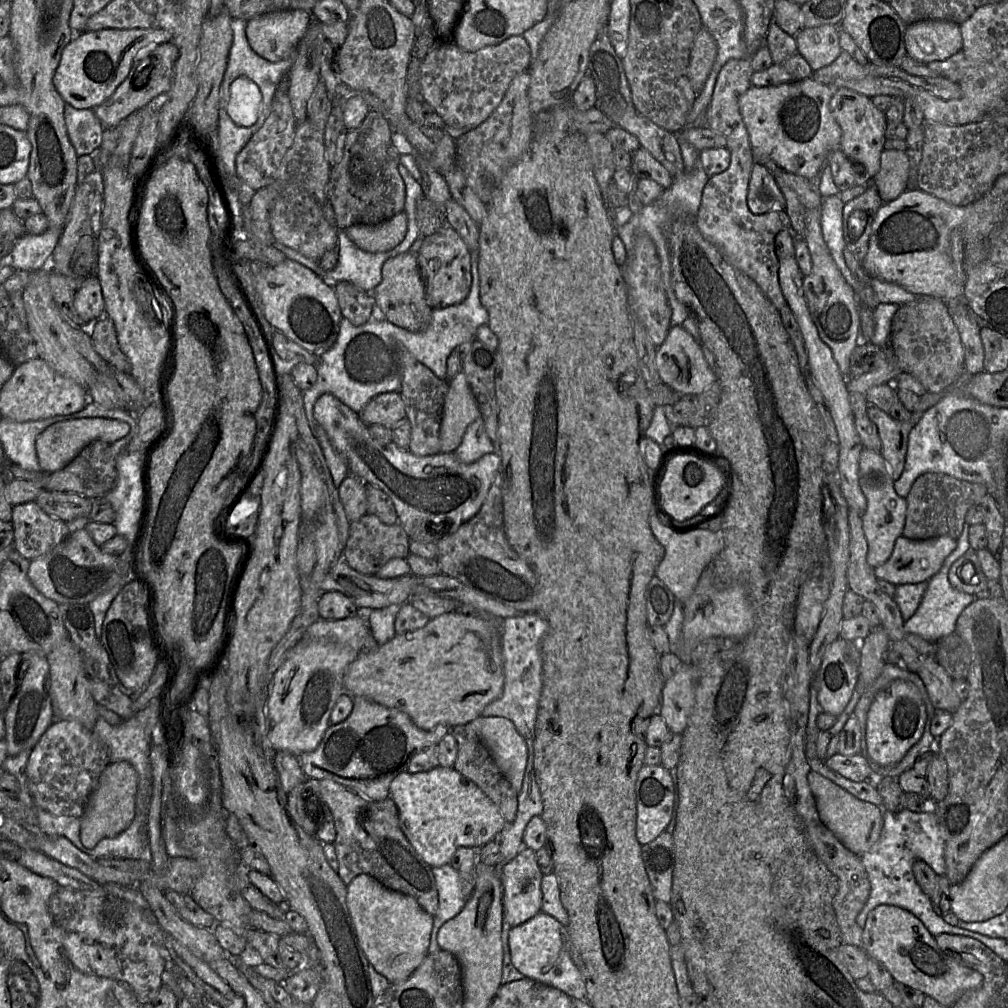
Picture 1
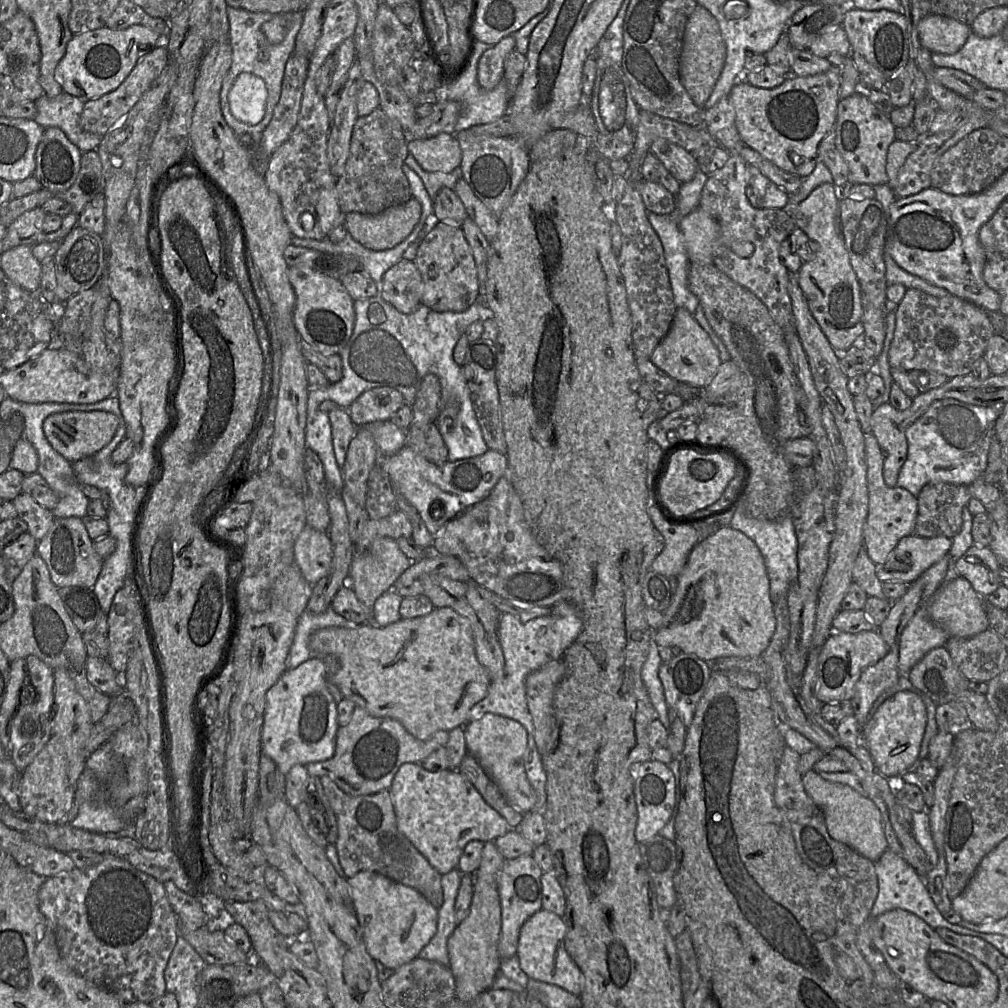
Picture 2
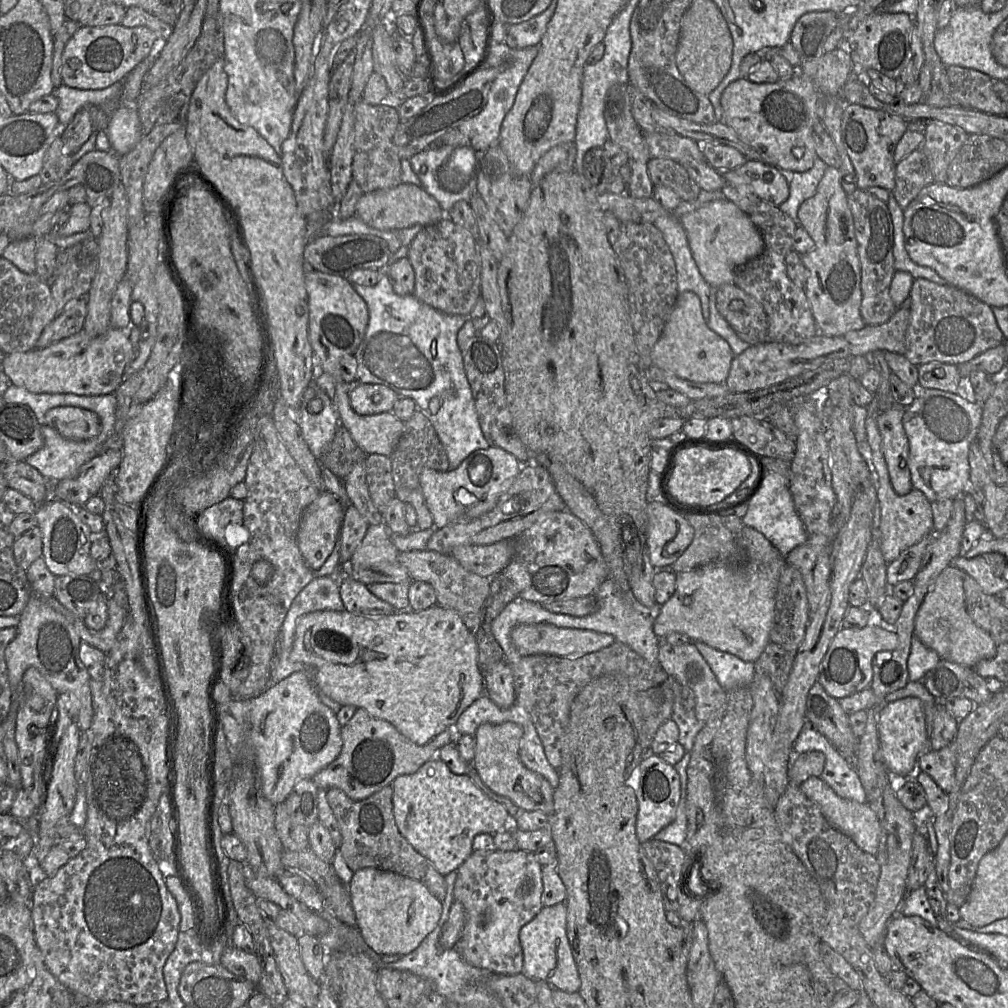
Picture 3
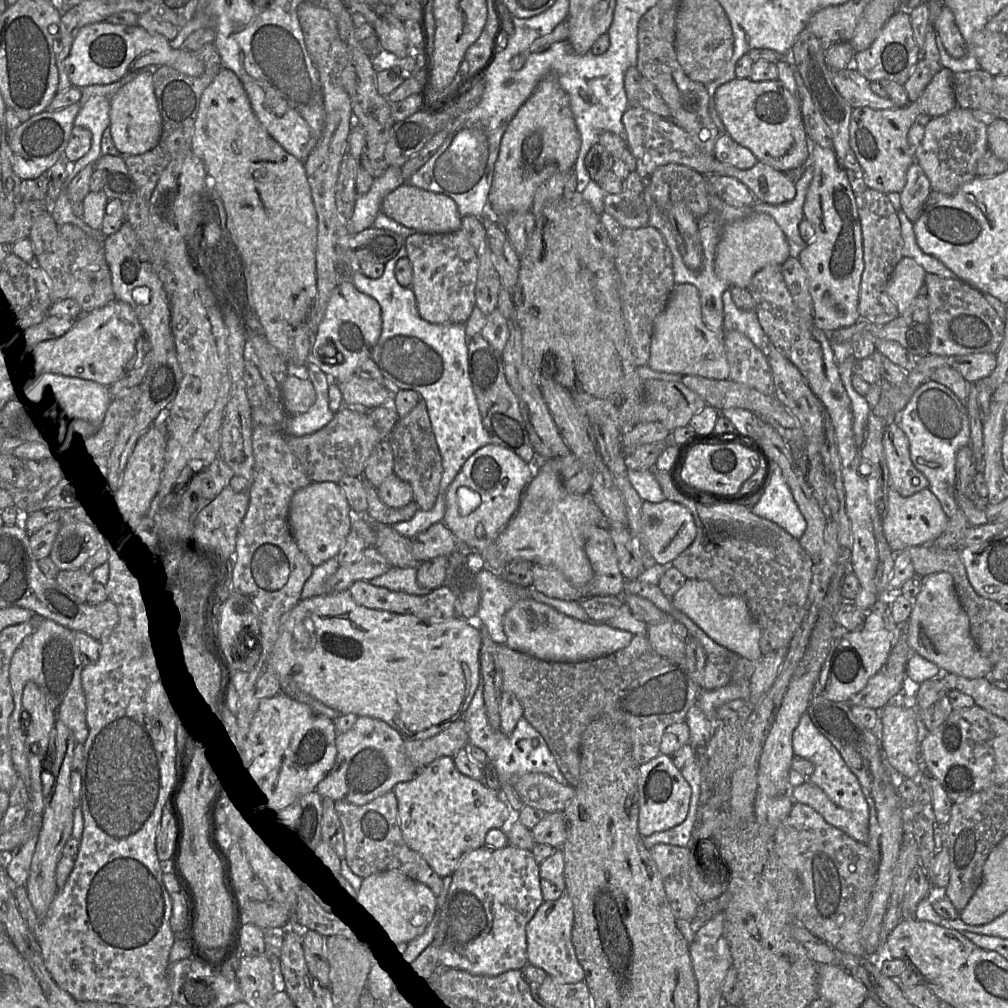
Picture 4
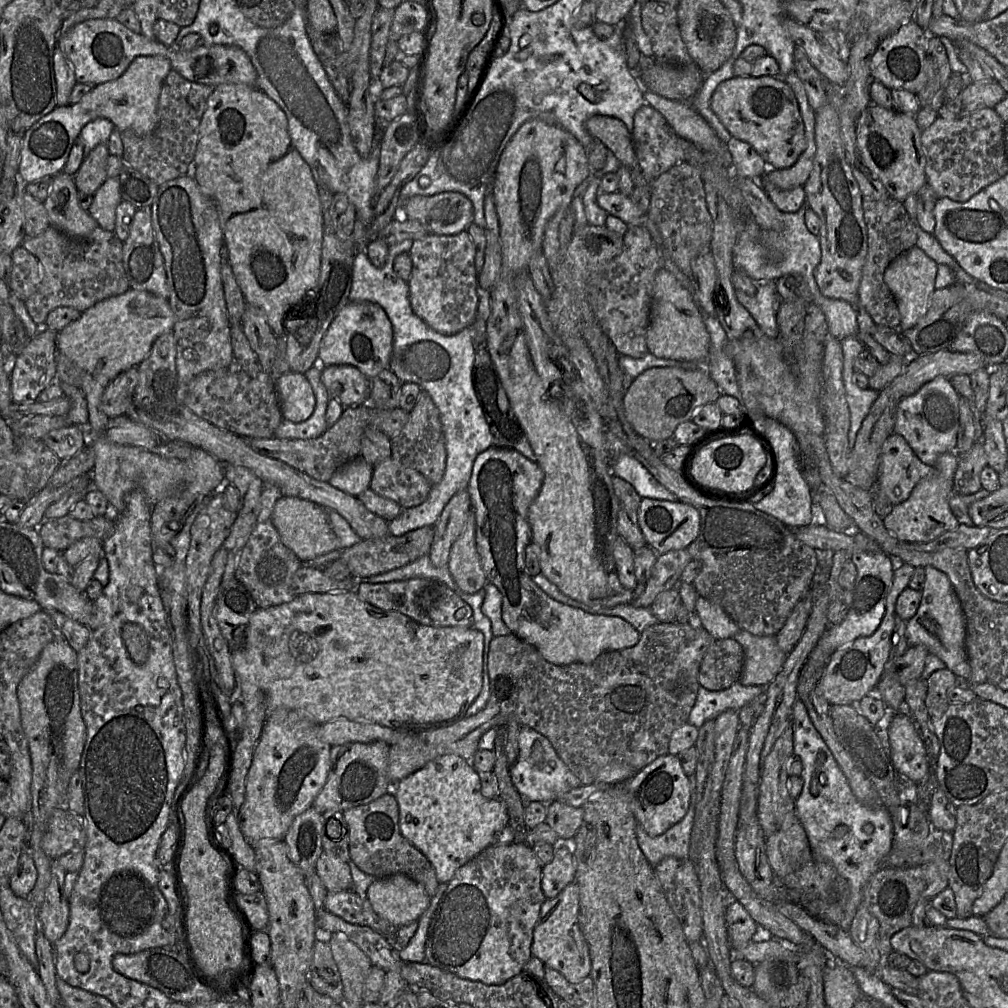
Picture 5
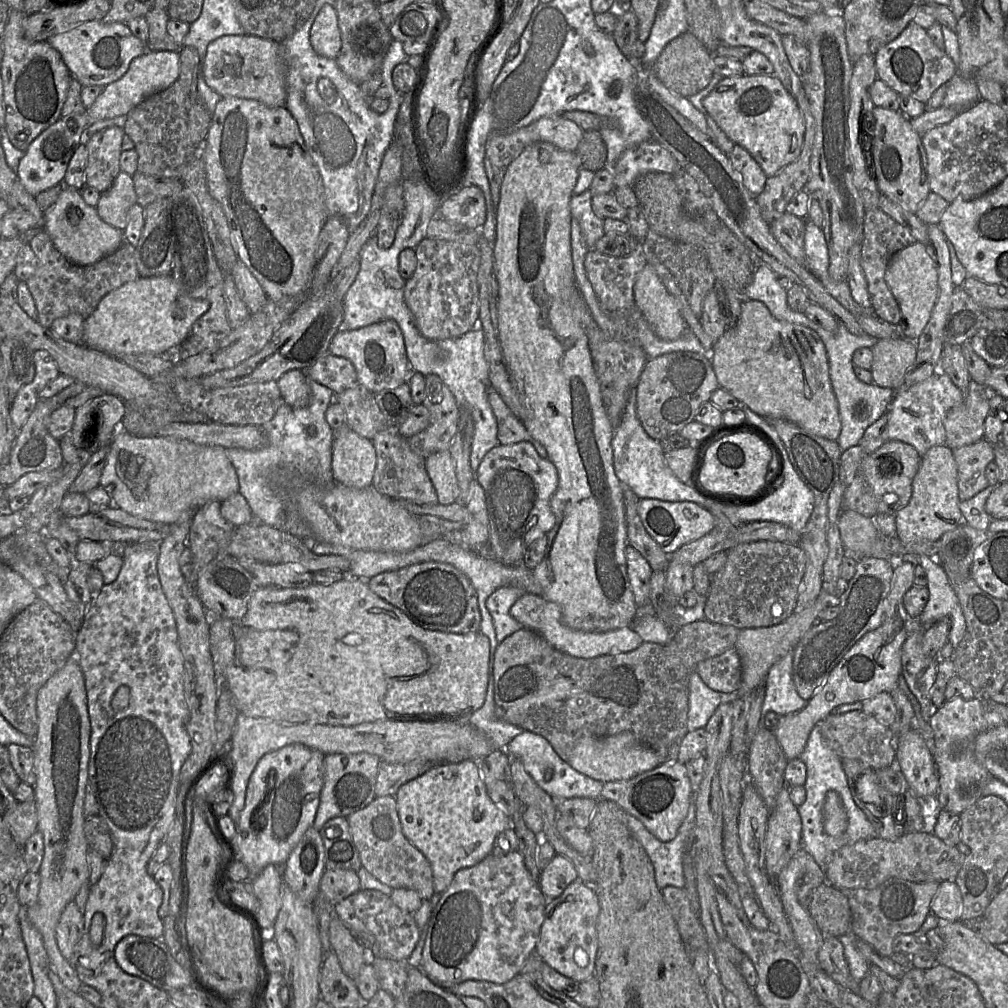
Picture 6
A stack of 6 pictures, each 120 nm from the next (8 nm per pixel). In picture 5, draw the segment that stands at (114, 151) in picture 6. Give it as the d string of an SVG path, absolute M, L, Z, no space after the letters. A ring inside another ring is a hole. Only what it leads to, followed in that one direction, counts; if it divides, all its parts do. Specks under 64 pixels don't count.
M107 143L98 144L84 159L74 176L74 182L80 193L94 195L107 180L107 160L110 156Z

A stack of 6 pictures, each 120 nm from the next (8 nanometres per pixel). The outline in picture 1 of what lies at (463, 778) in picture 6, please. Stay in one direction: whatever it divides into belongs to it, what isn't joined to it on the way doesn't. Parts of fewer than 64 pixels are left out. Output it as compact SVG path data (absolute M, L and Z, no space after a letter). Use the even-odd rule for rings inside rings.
M439 765L414 774L402 771L391 781L389 792L398 809L402 832L431 867L449 864L460 847L480 849L497 839L508 824L482 790L453 767Z

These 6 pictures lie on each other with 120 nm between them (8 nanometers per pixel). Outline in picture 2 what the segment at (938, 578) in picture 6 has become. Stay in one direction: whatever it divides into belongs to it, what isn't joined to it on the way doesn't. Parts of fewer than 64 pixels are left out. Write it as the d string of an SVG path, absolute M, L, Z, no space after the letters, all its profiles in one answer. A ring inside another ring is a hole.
M962 576L944 581L927 603L932 621L951 637L971 637L989 628L985 600Z

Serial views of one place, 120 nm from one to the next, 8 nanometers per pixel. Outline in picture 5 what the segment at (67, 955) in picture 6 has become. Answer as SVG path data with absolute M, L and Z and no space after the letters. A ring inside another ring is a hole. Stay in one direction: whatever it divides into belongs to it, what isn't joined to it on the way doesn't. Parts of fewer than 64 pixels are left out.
M53 859L51 881L45 899L37 911L39 931L54 945L66 932L69 924L69 897L64 891L66 871Z

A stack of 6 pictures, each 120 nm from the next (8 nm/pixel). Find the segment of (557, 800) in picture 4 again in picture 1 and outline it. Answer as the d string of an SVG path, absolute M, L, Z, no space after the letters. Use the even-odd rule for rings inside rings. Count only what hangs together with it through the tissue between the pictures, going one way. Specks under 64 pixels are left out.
M479 716L470 722L489 750L496 765L518 794L527 764L527 745L512 721L507 718Z

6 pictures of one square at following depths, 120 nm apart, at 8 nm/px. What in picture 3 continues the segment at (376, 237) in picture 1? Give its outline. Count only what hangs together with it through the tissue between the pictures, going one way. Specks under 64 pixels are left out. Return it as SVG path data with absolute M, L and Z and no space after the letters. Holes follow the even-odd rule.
M401 183L390 189L380 189L364 193L355 206L355 216L367 225L379 230L398 230L413 225L429 226L446 216L438 201L422 187L411 183Z

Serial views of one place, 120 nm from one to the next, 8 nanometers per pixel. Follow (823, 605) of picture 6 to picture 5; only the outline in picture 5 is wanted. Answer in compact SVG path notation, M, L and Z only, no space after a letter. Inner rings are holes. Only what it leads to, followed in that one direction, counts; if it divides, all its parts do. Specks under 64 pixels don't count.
M741 629L733 639L744 651L741 684L767 687L781 671L787 658L787 654L779 648L776 636L756 636Z

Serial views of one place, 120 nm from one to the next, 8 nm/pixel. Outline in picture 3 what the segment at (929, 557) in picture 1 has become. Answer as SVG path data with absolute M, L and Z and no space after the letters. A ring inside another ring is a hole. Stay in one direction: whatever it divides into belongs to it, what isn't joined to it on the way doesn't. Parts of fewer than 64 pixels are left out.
M934 534L925 537L920 542L905 549L899 557L888 564L887 567L887 583L892 587L902 581L913 581L915 578L925 551L934 538Z

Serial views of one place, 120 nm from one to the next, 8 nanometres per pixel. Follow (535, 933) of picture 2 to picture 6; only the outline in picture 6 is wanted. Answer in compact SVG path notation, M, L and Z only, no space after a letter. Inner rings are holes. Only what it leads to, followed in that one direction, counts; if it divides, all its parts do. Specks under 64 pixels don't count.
M578 879L573 881L559 897L547 900L535 951L546 964L567 978L585 981L593 977L599 912L599 900L593 886Z

